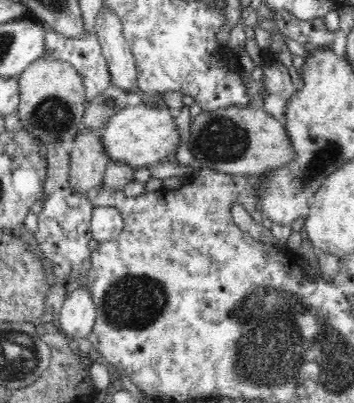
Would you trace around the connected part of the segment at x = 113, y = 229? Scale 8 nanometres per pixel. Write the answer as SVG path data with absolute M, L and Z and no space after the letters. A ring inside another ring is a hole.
M111 206L95 207L91 216L89 233L93 244L117 240L124 231L124 217L118 208Z

